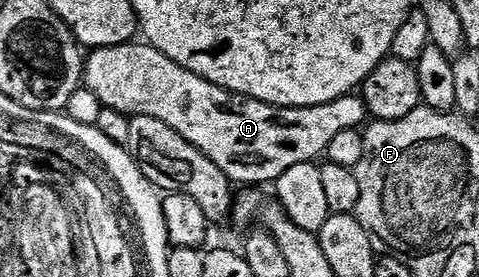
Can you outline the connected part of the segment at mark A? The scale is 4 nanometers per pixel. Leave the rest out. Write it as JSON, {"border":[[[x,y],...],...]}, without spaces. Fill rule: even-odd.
{"border":[[[129,42],[109,48],[91,49],[84,60],[82,84],[97,95],[105,108],[123,112],[129,118],[145,116],[158,118],[158,122],[166,122],[170,130],[182,134],[186,142],[190,142],[199,152],[206,154],[206,158],[210,158],[214,166],[218,166],[218,170],[226,173],[229,180],[237,185],[244,184],[240,186],[271,185],[282,174],[286,174],[290,166],[319,161],[326,152],[325,106],[280,108],[277,104],[237,96],[236,93],[228,92],[206,78],[178,66],[178,62],[166,58],[166,54],[162,54],[147,42]]]}

